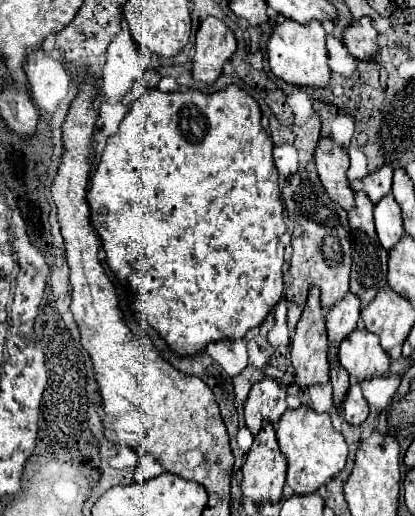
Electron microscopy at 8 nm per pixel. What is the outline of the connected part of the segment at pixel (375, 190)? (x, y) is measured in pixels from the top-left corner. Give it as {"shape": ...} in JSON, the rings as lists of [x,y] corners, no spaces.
{"shape":[[[381,166],[379,170],[367,174],[361,180],[353,180],[351,188],[353,190],[363,190],[369,200],[375,204],[381,200],[381,196],[387,196],[391,192],[391,180],[393,180],[393,168],[391,166]]]}

